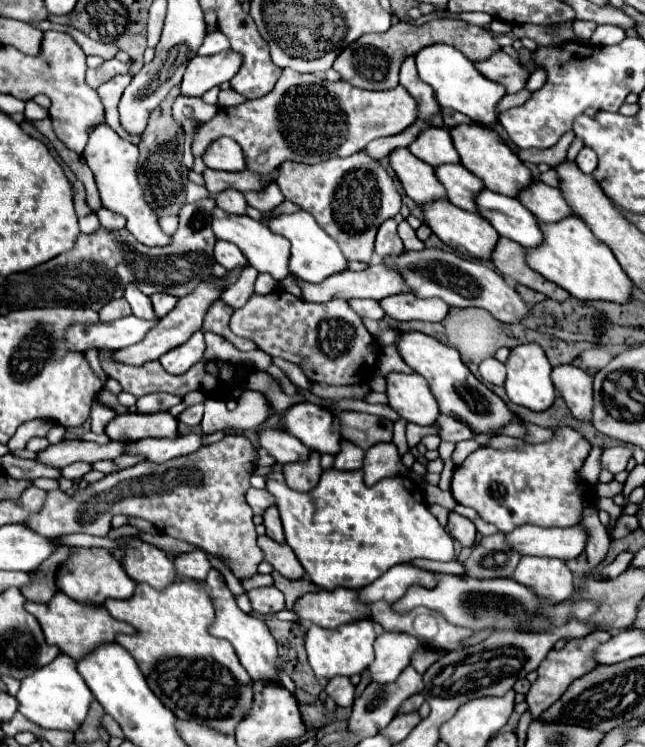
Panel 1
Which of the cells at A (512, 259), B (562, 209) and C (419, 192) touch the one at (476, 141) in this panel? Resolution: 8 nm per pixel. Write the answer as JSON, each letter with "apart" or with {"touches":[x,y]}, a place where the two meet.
{"A":"apart","B":{"touches":[525,187]},"C":"apart"}

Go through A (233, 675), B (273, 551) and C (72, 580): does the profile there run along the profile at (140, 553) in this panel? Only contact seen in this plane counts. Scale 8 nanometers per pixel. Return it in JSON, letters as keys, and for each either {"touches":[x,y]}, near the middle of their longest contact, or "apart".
{"A":{"touches":[156,588]},"B":"apart","C":{"touches":[127,574]}}

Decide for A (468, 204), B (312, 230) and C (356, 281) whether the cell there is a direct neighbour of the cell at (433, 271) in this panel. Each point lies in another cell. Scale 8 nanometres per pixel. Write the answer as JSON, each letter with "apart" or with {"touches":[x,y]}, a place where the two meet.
{"A":"apart","B":"apart","C":{"touches":[397,272]}}

